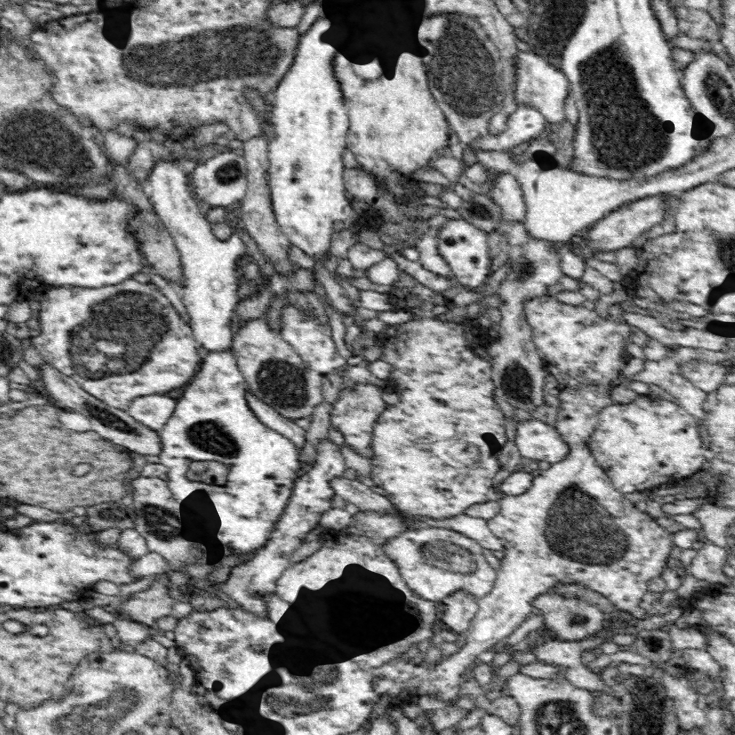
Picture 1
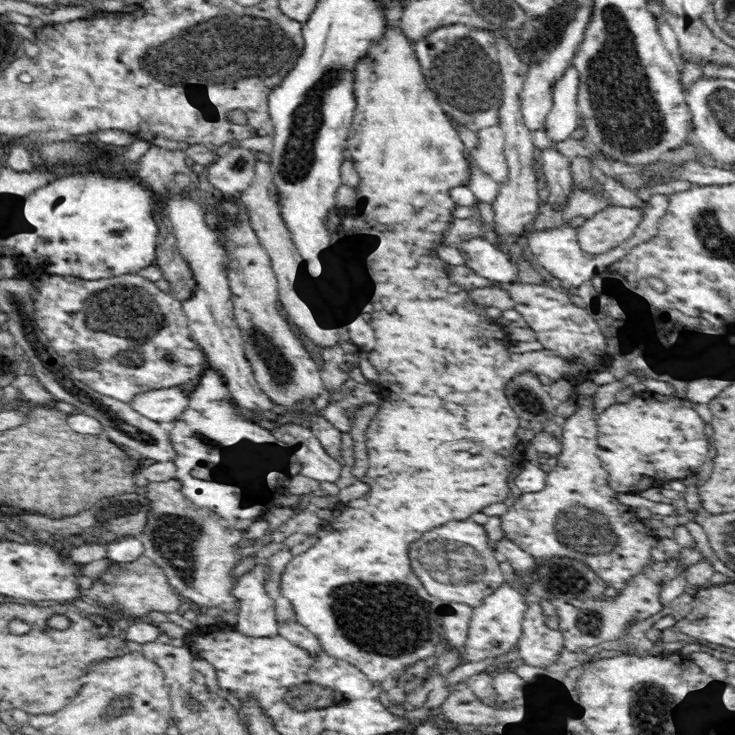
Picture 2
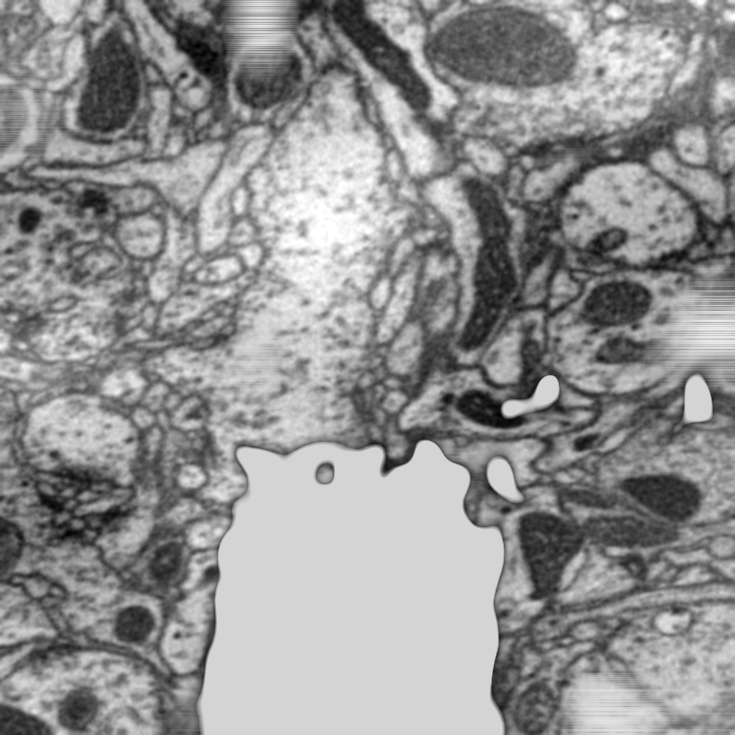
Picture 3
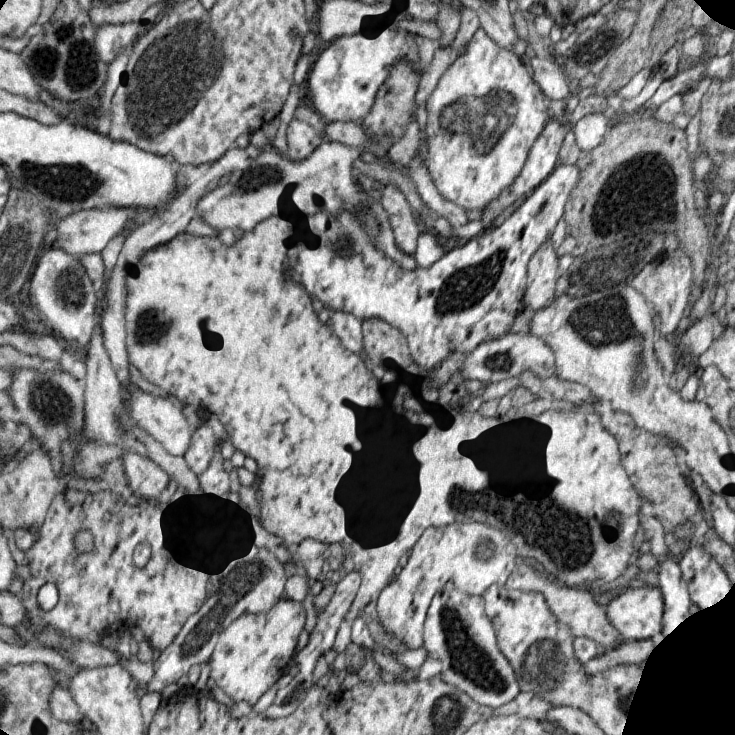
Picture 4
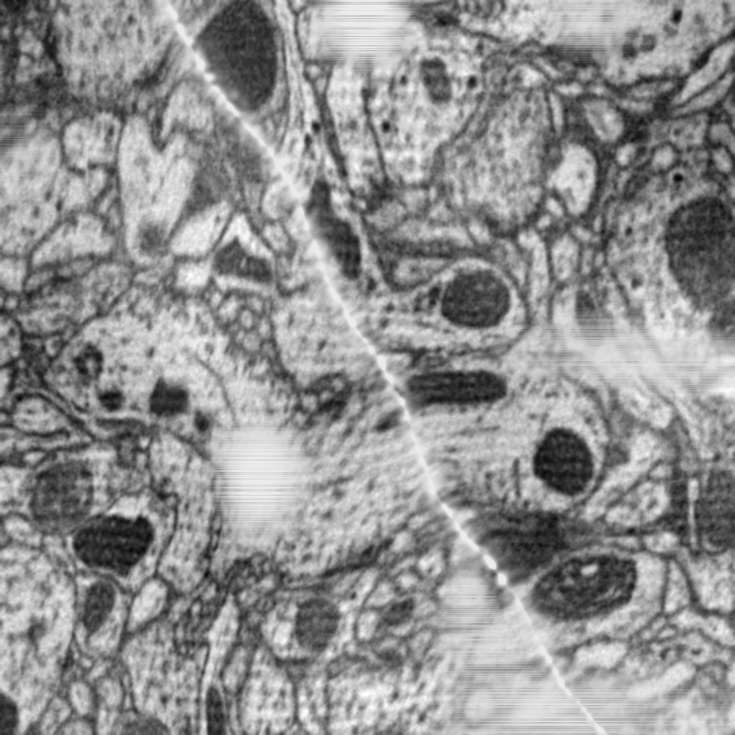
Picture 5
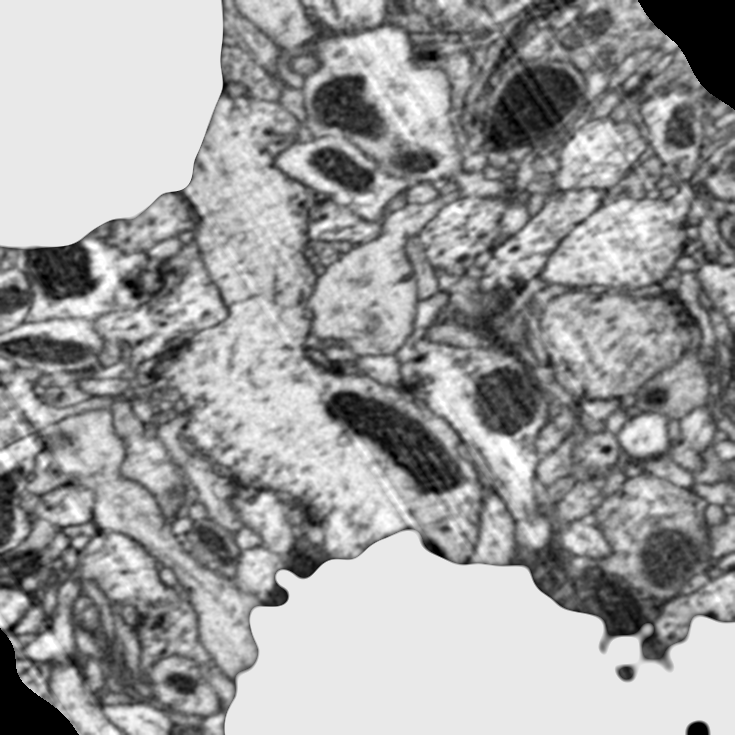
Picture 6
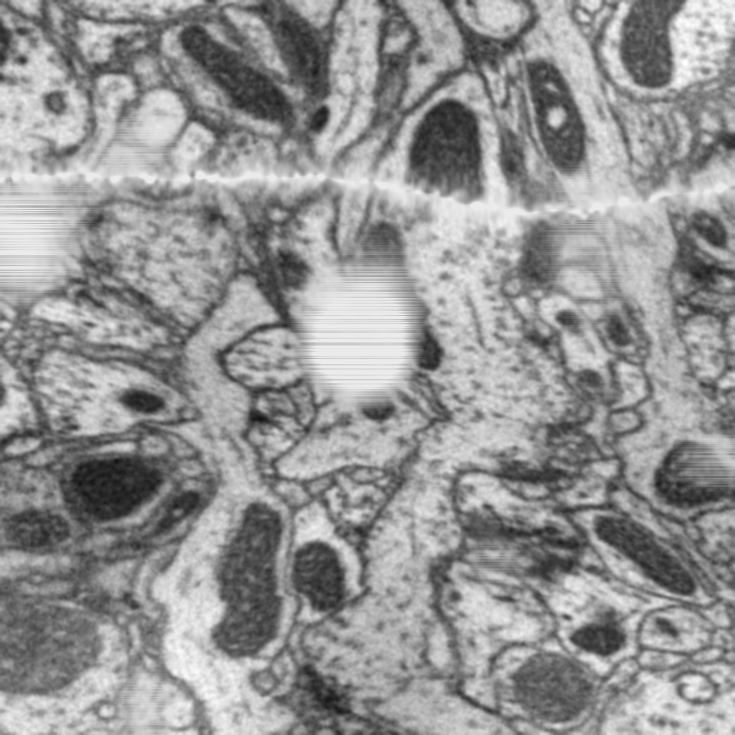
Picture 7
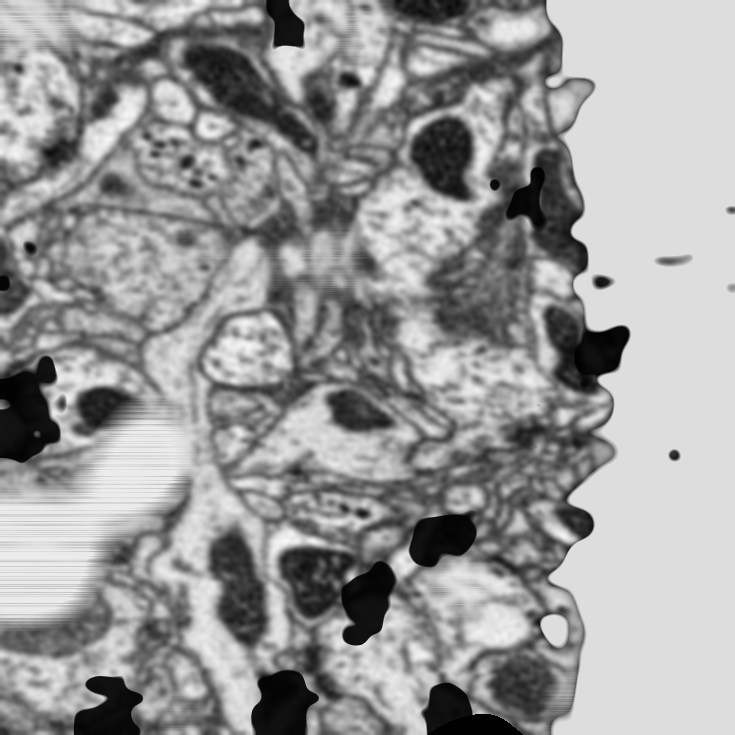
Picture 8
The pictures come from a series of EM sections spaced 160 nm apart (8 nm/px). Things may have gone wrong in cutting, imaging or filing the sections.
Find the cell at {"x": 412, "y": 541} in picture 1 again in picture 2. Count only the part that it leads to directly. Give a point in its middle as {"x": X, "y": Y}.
{"x": 461, "y": 549}

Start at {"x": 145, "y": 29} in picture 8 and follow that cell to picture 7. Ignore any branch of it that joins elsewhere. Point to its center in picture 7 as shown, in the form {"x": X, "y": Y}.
{"x": 96, "y": 42}

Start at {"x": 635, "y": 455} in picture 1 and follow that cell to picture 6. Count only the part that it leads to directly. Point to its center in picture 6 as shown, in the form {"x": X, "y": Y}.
{"x": 65, "y": 506}

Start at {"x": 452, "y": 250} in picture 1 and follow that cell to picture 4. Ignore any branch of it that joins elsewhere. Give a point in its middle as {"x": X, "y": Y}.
{"x": 201, "y": 453}

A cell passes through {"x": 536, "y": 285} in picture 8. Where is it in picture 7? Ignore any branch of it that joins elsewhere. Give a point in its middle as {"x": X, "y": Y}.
{"x": 581, "y": 282}

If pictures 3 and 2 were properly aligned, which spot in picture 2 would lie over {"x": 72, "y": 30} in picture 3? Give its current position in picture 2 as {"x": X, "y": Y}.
{"x": 662, "y": 30}

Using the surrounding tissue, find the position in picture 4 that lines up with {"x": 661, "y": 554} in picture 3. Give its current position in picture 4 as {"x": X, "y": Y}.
{"x": 685, "y": 226}

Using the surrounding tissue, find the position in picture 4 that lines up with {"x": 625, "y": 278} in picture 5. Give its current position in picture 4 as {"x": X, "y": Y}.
{"x": 221, "y": 139}

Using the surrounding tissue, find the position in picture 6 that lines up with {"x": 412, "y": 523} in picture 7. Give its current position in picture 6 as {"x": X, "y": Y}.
{"x": 256, "y": 245}

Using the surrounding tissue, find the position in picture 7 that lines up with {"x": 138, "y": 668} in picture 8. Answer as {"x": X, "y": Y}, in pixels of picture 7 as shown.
{"x": 133, "y": 703}

